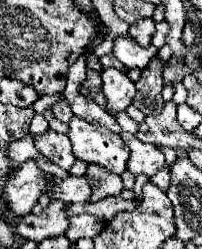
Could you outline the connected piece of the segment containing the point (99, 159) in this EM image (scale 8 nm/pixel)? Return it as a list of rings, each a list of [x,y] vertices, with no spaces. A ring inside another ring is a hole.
[[[74,118],[68,126],[68,138],[72,140],[72,150],[78,160],[102,164],[114,174],[122,174],[126,170],[130,150],[122,142],[120,134],[114,134],[98,124],[90,124],[82,118]]]

